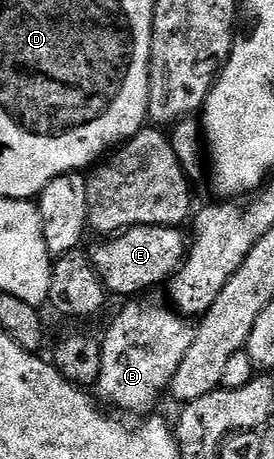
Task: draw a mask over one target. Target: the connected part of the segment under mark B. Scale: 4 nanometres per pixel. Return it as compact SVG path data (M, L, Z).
M150 298L123 303L126 305L111 322L106 336L101 337L102 357L96 396L98 392L97 399L103 405L115 404L119 408L115 409L122 414L150 414L157 409L154 407L158 399L169 389L180 362L184 362L184 354L188 354L194 341L196 328L187 317L171 310L165 303L153 304L146 299Z

